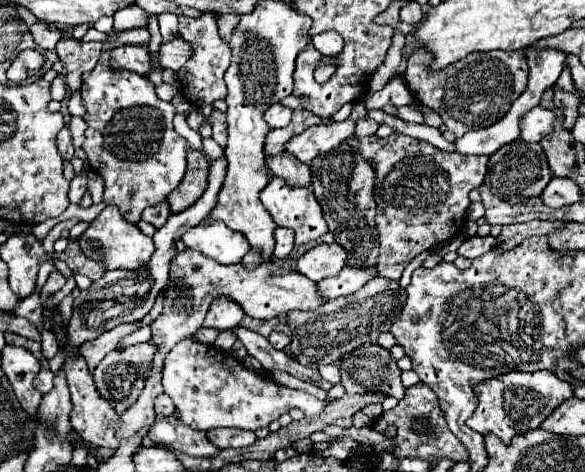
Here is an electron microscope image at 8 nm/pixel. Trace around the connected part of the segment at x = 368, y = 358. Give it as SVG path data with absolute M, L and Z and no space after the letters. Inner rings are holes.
M366 344L346 356L340 364L340 376L342 376L342 386L346 388L348 394L354 392L386 392L398 400L404 398L404 386L400 382L400 368L396 366L396 360L390 356L388 350L384 350L378 344Z

